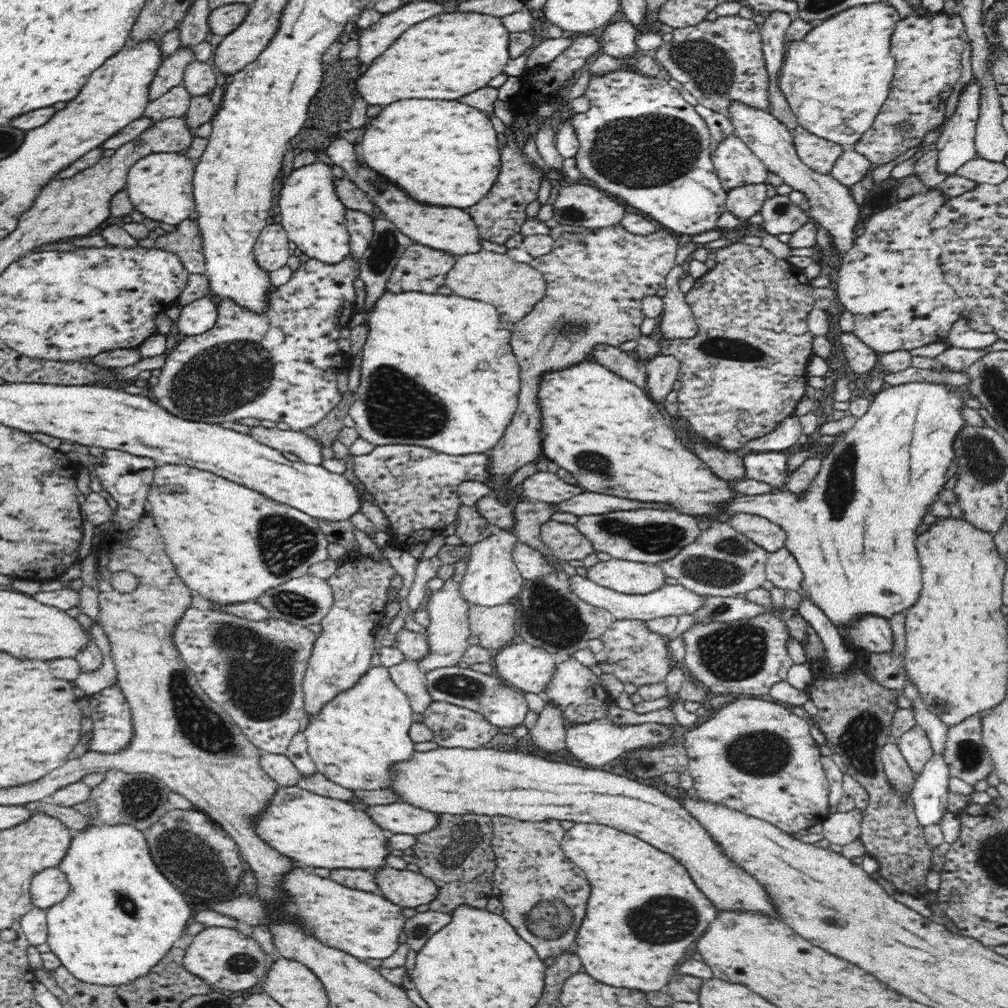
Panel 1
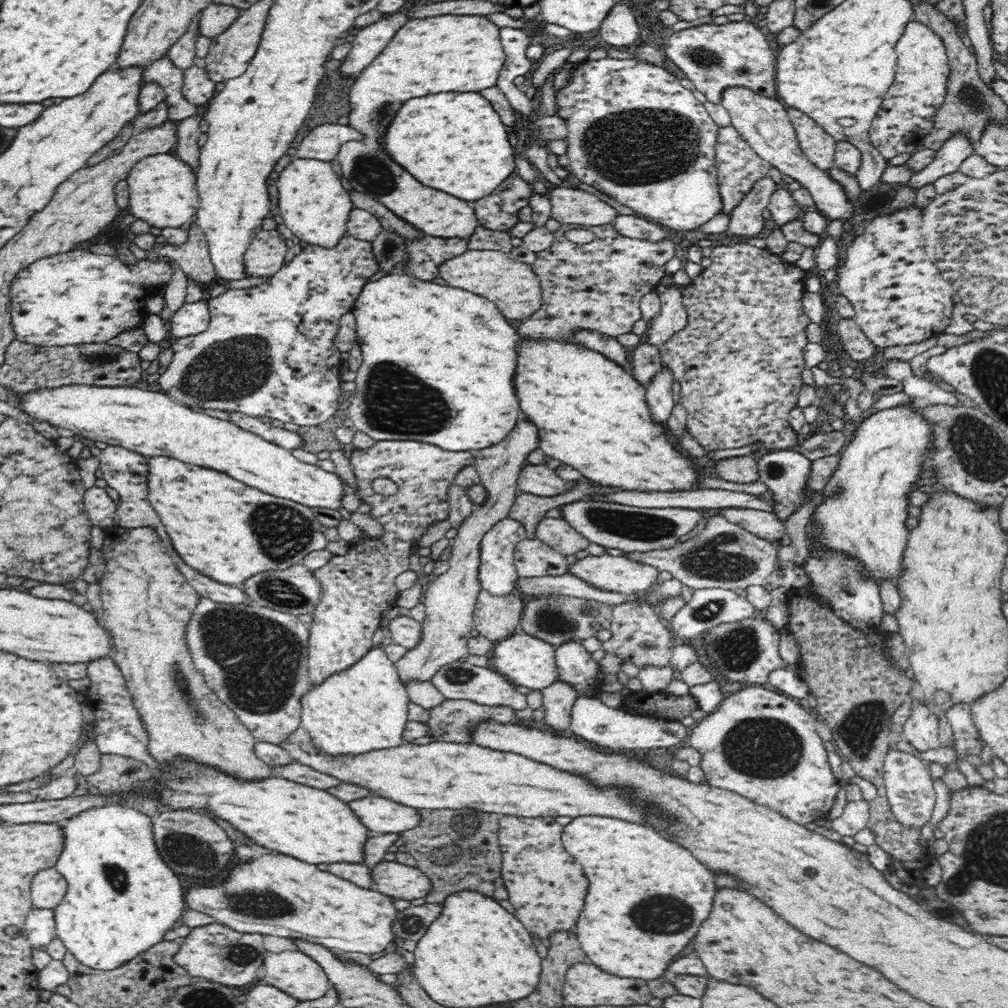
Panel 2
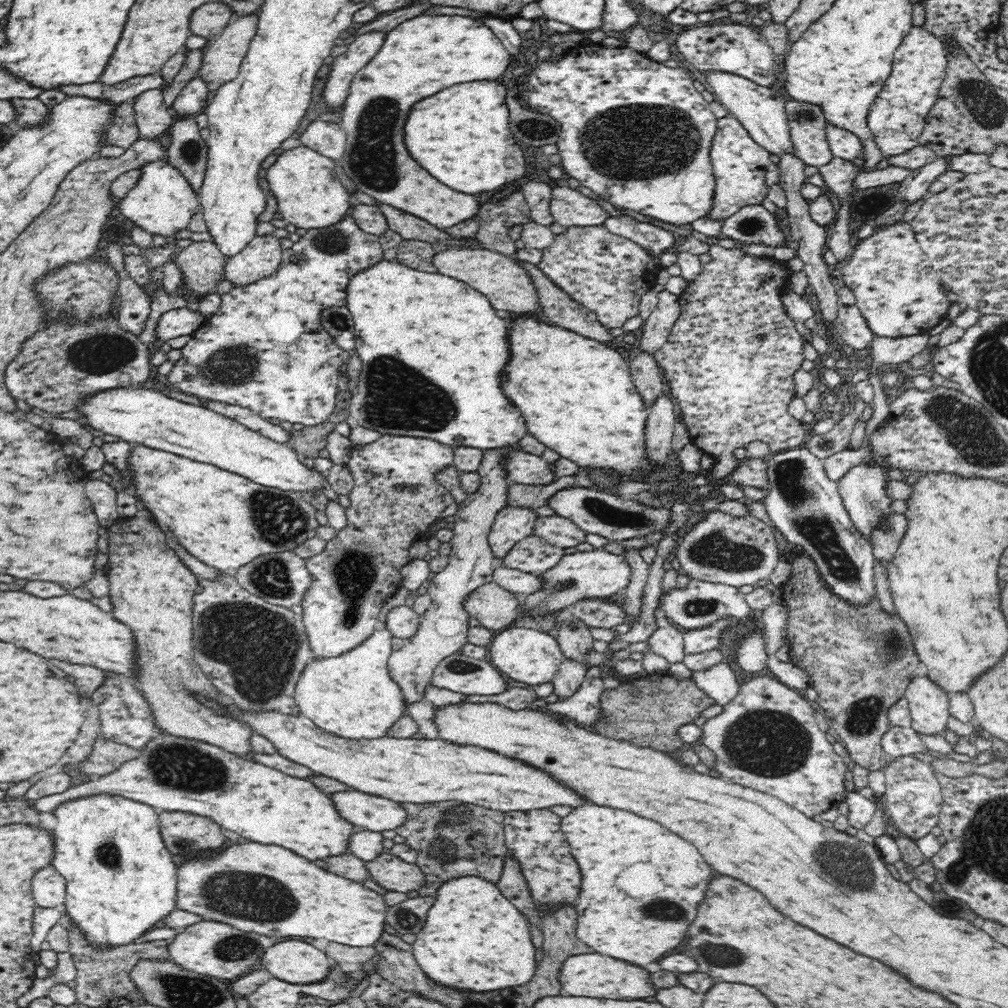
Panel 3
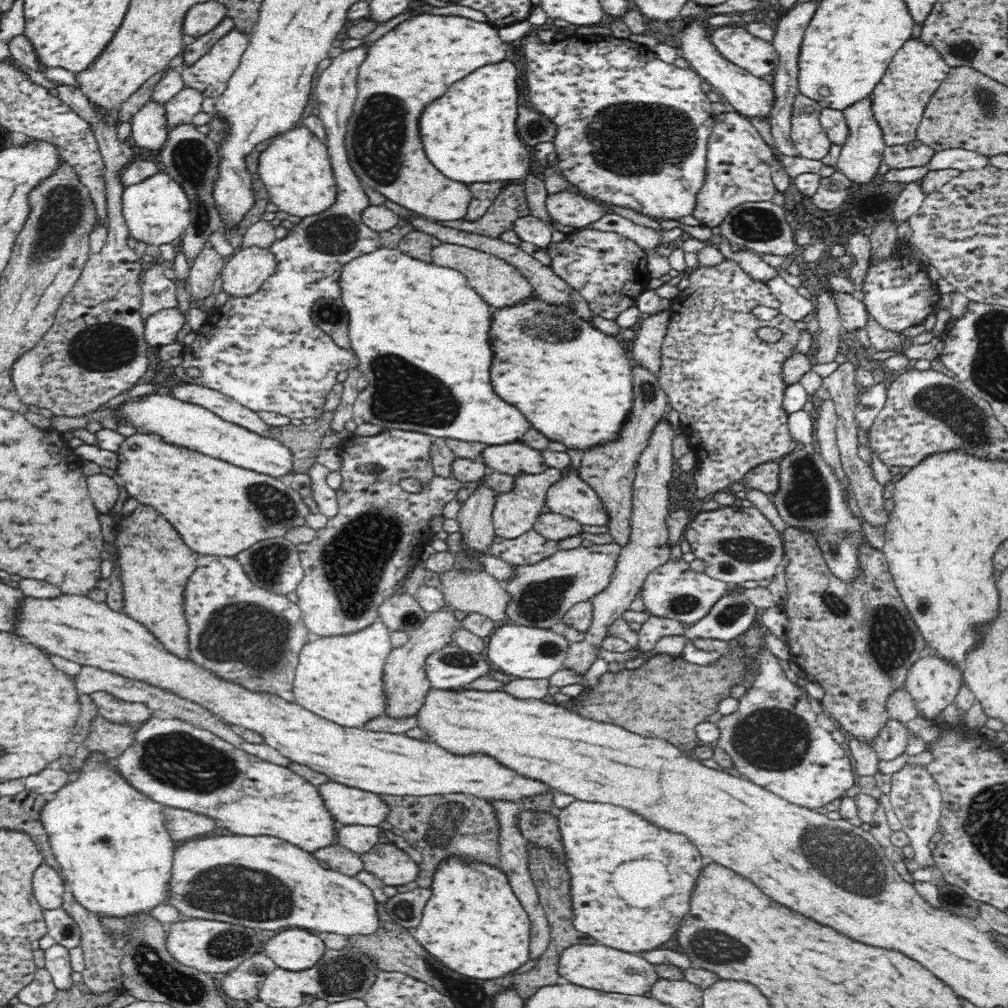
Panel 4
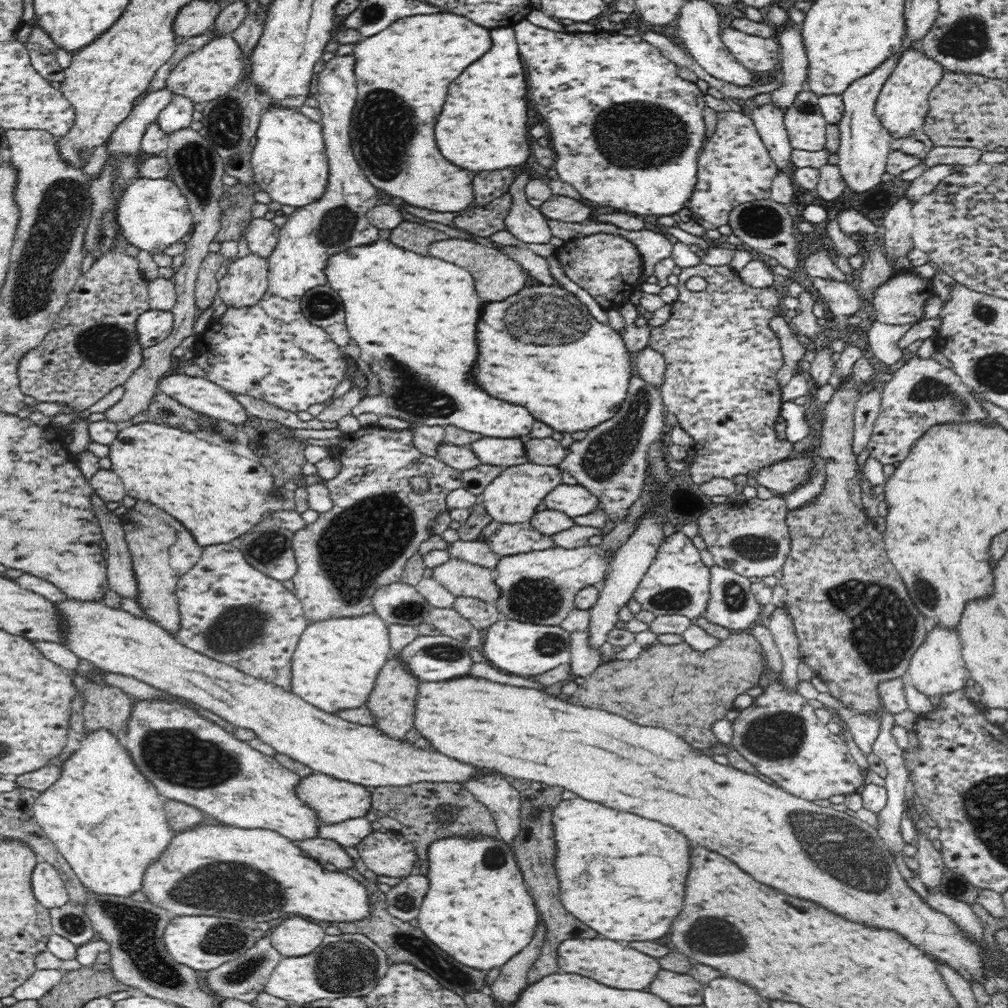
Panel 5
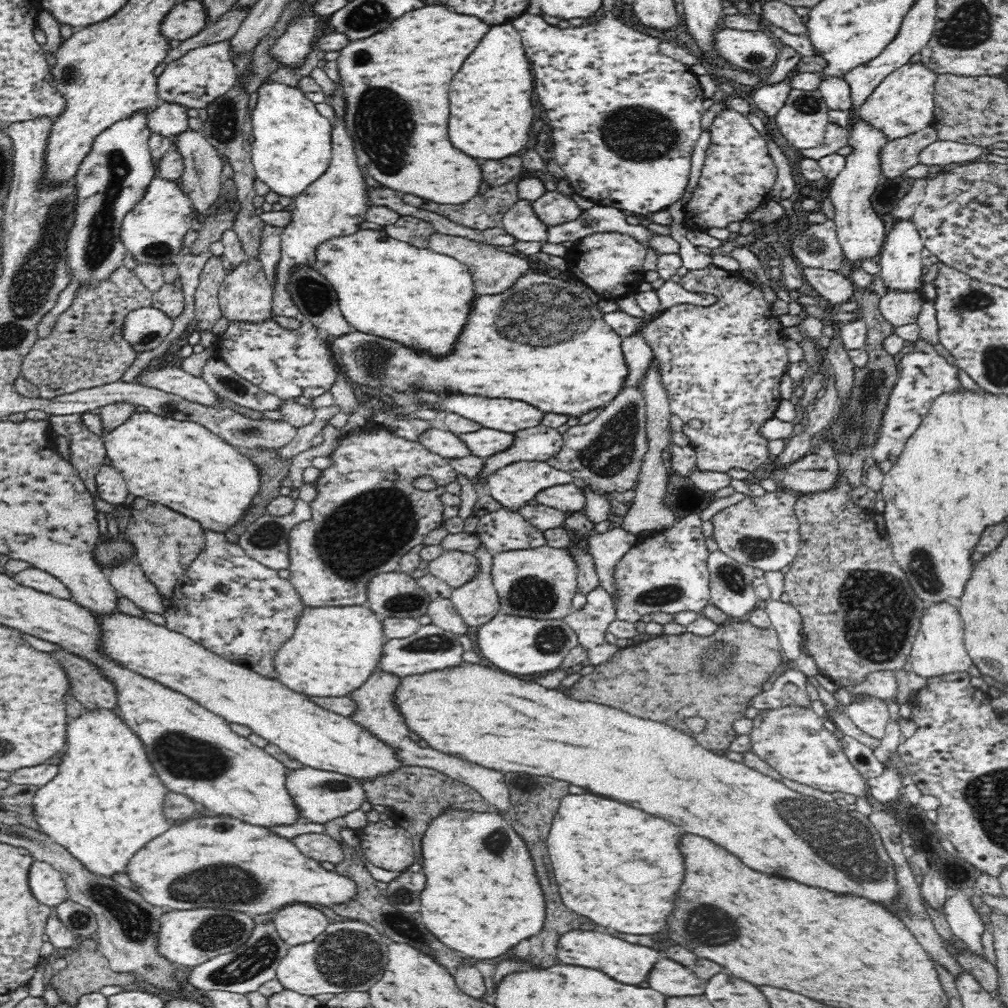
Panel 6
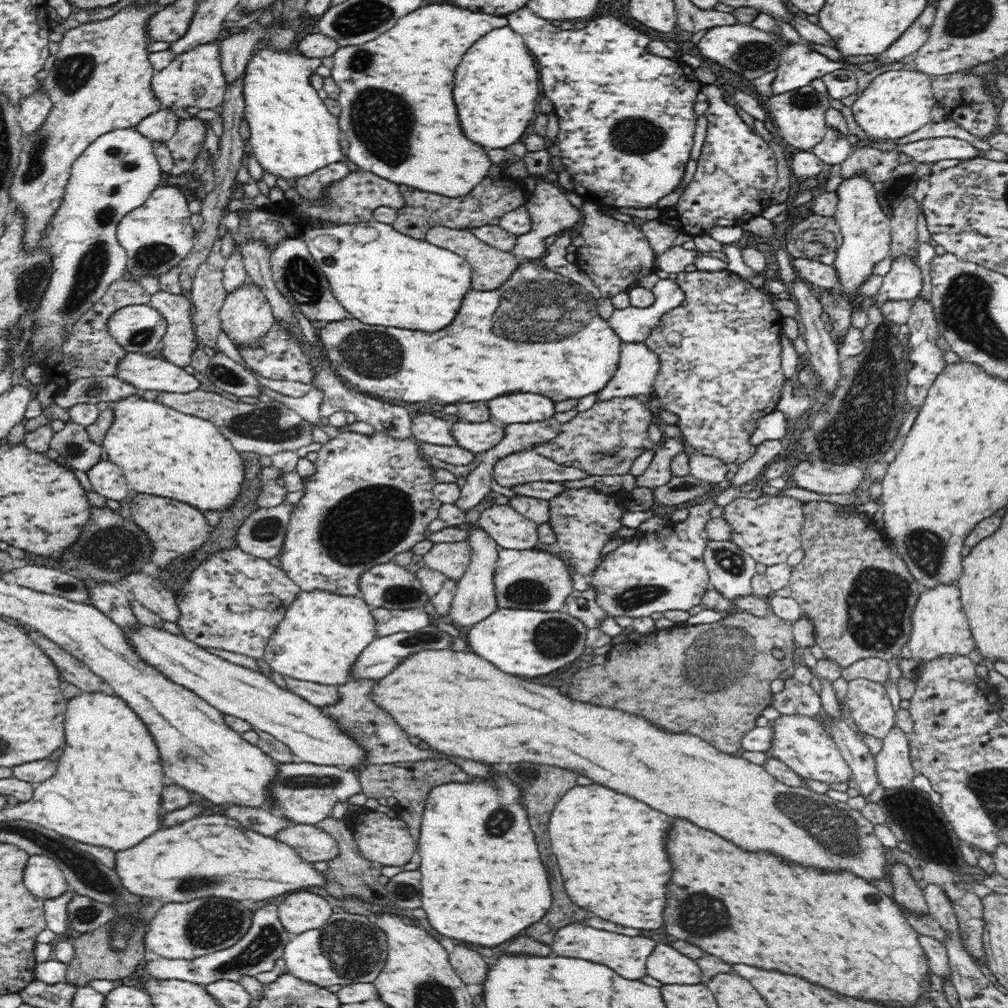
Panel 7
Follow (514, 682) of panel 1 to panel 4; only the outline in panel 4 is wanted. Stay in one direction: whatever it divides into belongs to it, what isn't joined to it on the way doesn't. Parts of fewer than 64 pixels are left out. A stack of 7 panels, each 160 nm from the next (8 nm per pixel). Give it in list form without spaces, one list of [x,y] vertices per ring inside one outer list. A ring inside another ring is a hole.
[[[507,624],[490,636],[486,656],[498,671],[511,678],[548,679],[563,668],[569,645],[564,635],[554,634],[549,629]]]

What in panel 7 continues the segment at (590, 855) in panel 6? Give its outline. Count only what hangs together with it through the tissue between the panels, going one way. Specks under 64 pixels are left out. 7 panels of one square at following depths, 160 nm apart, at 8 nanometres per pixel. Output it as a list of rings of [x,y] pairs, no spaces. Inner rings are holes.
[[[592,784],[568,790],[550,816],[548,834],[570,900],[620,926],[660,928],[664,924],[666,884],[672,878],[672,864],[664,850],[670,824],[670,816],[606,786]]]

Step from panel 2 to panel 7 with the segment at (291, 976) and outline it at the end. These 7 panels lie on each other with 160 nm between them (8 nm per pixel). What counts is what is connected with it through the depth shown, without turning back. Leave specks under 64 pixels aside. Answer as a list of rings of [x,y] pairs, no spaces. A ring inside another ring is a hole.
[[[309,890],[296,891],[277,905],[277,913],[282,926],[293,936],[326,924],[332,914],[332,906]]]

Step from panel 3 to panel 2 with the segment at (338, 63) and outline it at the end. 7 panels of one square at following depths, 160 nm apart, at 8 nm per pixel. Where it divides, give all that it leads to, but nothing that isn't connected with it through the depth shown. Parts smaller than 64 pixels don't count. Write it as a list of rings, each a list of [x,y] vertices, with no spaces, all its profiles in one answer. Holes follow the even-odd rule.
[[[396,12],[384,20],[362,27],[352,42],[352,50],[340,65],[342,75],[356,75],[376,58],[388,46],[390,38],[408,22],[408,14]]]

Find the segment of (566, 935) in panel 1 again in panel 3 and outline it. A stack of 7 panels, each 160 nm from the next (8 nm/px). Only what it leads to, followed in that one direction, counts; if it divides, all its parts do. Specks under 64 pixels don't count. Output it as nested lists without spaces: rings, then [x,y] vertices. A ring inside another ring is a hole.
[[[550,810],[532,812],[509,812],[503,814],[504,844],[507,856],[518,861],[518,867],[526,879],[530,899],[543,922],[546,915],[559,909],[560,904],[576,906],[580,890],[580,868],[570,854],[566,836],[562,836],[561,818]]]

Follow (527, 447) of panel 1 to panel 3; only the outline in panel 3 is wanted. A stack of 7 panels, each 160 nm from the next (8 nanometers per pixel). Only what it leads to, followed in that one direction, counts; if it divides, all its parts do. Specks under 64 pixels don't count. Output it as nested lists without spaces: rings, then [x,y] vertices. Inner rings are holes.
[[[604,225],[566,228],[564,233],[553,238],[552,244],[541,250],[542,259],[536,267],[572,300],[595,312],[598,322],[608,330],[623,328],[624,323],[639,315],[642,296],[652,290],[658,272],[661,270],[659,256],[642,248],[633,240],[612,234]],[[518,444],[514,446],[506,446],[504,448],[492,448],[482,452],[482,460],[480,460],[477,473],[480,475],[481,483],[478,492],[471,494],[466,502],[462,502],[455,512],[456,522],[454,522],[453,537],[451,540],[451,554],[448,556],[448,565],[442,569],[442,572],[434,574],[431,577],[431,583],[427,589],[427,595],[430,597],[430,606],[428,610],[421,616],[418,632],[410,637],[407,644],[400,650],[394,651],[388,659],[389,673],[394,679],[394,682],[401,688],[404,700],[406,703],[422,701],[424,698],[424,688],[431,684],[434,669],[438,666],[441,660],[446,657],[453,658],[456,656],[463,646],[467,643],[467,634],[469,632],[469,612],[466,612],[465,602],[469,598],[470,593],[477,590],[487,582],[493,581],[493,572],[497,564],[495,557],[492,555],[492,550],[488,544],[488,536],[498,512],[508,508],[508,488],[510,482],[508,476],[508,462],[512,452],[520,450]]]

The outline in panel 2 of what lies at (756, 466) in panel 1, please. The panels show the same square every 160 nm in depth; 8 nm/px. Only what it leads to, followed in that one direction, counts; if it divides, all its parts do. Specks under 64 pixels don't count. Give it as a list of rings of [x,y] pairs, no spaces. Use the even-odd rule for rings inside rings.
[[[793,448],[769,450],[756,456],[758,465],[758,480],[764,482],[769,489],[769,496],[774,502],[775,516],[784,522],[793,514],[798,507],[805,502],[805,489],[808,474],[810,474],[811,460],[796,452]]]

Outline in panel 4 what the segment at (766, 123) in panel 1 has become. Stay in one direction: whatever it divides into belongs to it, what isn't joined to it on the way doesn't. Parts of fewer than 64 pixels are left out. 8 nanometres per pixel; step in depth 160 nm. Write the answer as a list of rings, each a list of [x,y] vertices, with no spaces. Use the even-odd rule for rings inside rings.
[[[694,20],[692,24],[686,24],[686,28],[682,30],[681,34],[682,46],[680,55],[702,80],[712,85],[712,90],[722,96],[722,102],[728,102],[736,112],[750,119],[750,122],[756,117],[769,120],[775,101],[775,94],[771,83],[768,84],[766,82],[766,78],[753,76],[750,72],[746,72],[734,65],[734,63],[726,61],[710,43],[708,30],[704,28],[702,22]]]

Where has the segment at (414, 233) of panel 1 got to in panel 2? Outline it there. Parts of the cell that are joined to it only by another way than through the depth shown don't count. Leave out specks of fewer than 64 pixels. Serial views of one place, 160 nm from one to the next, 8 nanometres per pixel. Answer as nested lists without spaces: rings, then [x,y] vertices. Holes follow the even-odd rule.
[[[448,14],[410,20],[396,32],[388,48],[357,76],[349,92],[349,125],[361,132],[363,139],[342,144],[336,158],[341,174],[352,189],[384,204],[424,236],[452,237],[468,242],[479,226],[476,213],[469,202],[418,184],[404,168],[394,164],[383,150],[382,134],[394,118],[394,112],[410,98],[438,92],[480,92],[494,86],[506,56],[500,46],[498,30],[500,28],[486,16]]]

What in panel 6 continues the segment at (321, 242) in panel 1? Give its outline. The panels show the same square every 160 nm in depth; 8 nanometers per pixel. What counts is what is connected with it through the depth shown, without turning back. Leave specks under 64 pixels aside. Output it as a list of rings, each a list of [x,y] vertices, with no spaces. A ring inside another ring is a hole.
[[[263,83],[251,114],[253,126],[251,163],[256,178],[279,196],[300,196],[329,167],[332,155],[332,124],[316,111],[314,103],[298,87]]]

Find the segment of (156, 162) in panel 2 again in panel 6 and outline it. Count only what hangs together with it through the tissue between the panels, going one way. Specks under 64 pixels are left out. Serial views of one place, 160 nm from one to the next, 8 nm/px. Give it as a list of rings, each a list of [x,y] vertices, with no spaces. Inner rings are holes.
[[[158,176],[150,180],[144,196],[130,212],[126,212],[121,222],[120,236],[123,244],[138,263],[147,262],[162,267],[171,264],[170,258],[180,252],[182,238],[188,234],[192,220],[196,218],[188,195],[176,182]]]

